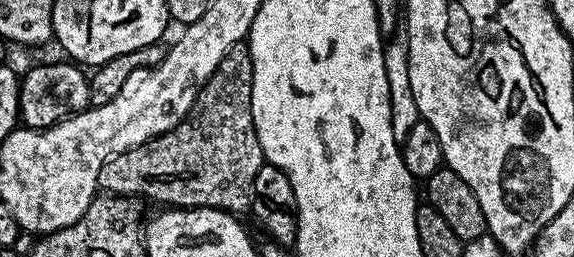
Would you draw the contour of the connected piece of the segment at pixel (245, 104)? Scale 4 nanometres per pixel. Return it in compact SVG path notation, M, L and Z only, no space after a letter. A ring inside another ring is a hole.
M235 49L220 61L216 73L198 91L192 109L168 133L156 135L147 143L136 145L130 151L119 151L110 156L100 169L99 188L111 195L141 197L143 200L155 199L158 205L169 205L174 209L192 207L214 207L218 211L239 213L251 206L252 188L256 173L260 173L264 162L260 141L256 137L256 129L252 121L252 97L250 82L252 81L252 65L250 53L246 49Z

